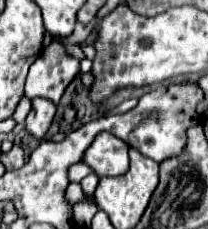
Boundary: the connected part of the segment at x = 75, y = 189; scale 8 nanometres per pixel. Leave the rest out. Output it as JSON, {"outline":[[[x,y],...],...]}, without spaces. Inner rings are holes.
{"outline":[[[70,183],[66,191],[66,198],[72,206],[78,203],[78,201],[82,201],[82,199],[90,199],[90,201],[94,201],[95,203],[94,196],[86,195],[83,192],[80,183]]]}

